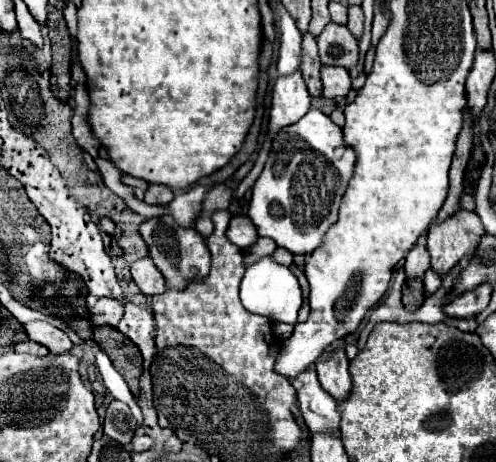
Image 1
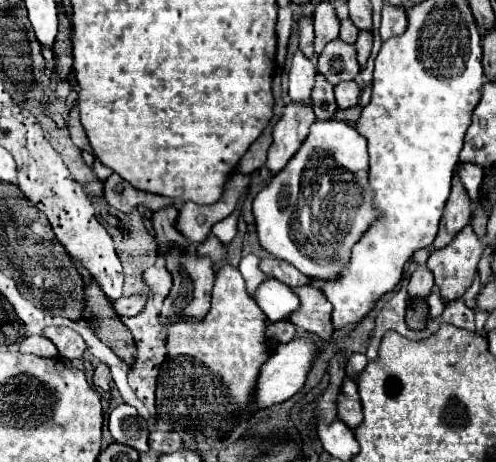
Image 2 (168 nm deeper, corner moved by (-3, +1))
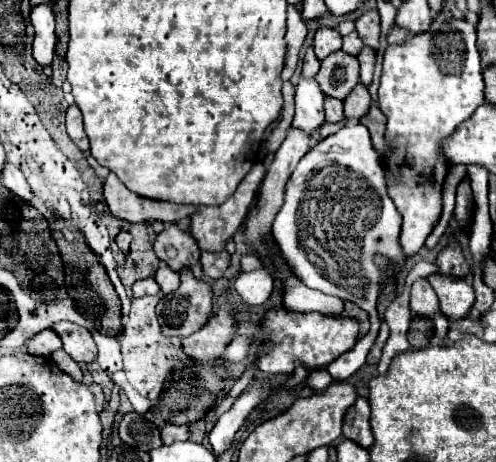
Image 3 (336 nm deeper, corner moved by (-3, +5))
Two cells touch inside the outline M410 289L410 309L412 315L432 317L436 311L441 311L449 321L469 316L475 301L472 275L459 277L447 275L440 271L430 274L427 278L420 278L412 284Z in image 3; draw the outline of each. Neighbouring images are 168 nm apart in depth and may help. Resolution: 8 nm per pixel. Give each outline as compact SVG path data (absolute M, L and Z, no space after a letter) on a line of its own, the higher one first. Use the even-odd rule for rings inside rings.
M437 271L428 276L428 282L438 295L438 310L444 313L449 321L469 316L475 301L472 275L459 277Z
M420 278L410 289L410 309L412 315L432 317L439 309L438 295L427 278Z

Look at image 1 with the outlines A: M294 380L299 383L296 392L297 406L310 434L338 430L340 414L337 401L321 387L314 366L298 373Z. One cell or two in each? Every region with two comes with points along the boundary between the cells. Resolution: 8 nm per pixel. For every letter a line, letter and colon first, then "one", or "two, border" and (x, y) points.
A: one

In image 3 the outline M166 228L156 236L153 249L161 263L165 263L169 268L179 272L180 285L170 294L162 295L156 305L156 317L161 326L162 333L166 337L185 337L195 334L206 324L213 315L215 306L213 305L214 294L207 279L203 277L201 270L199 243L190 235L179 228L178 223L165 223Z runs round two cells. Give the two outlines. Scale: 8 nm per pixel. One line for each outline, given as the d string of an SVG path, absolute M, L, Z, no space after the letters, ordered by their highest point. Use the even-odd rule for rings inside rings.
M165 223L166 228L156 236L153 249L161 263L179 272L182 268L193 271L198 278L203 279L199 243L179 228L178 223Z
M188 268L179 270L179 276L180 285L178 285L178 288L170 294L162 295L155 308L158 323L166 337L185 337L195 334L206 324L215 310L212 302L214 298L213 290L206 278L198 278Z

